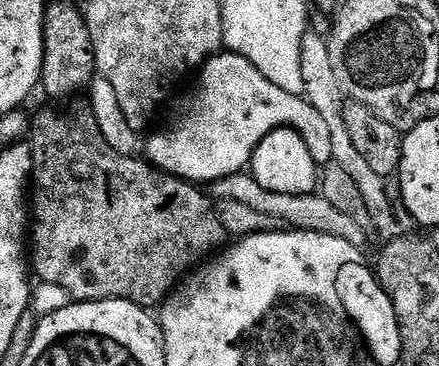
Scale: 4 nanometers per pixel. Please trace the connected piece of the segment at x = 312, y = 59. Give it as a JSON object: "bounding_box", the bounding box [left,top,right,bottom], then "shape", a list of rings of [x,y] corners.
{"bounding_box":[301,30,415,238],"shape":[[[316,30],[306,32],[301,43],[301,69],[305,79],[304,97],[324,117],[328,129],[330,129],[333,145],[332,161],[341,164],[341,167],[355,180],[359,193],[362,195],[364,211],[369,211],[374,226],[385,235],[385,238],[414,235],[415,225],[407,206],[401,200],[400,184],[388,182],[386,177],[375,173],[371,166],[367,166],[366,159],[351,142],[345,120],[347,98],[342,87],[339,86],[339,78],[335,78],[335,69],[331,67],[331,54],[329,53],[326,37],[324,35],[320,36]]]}

